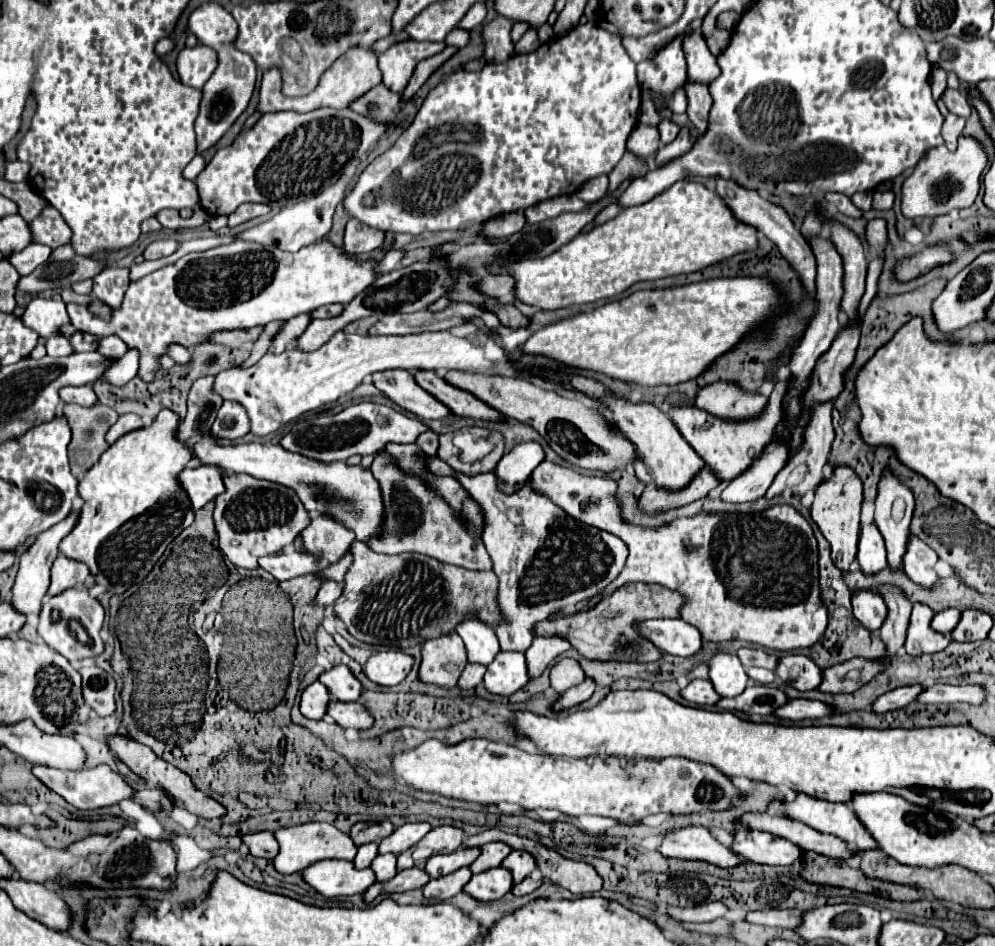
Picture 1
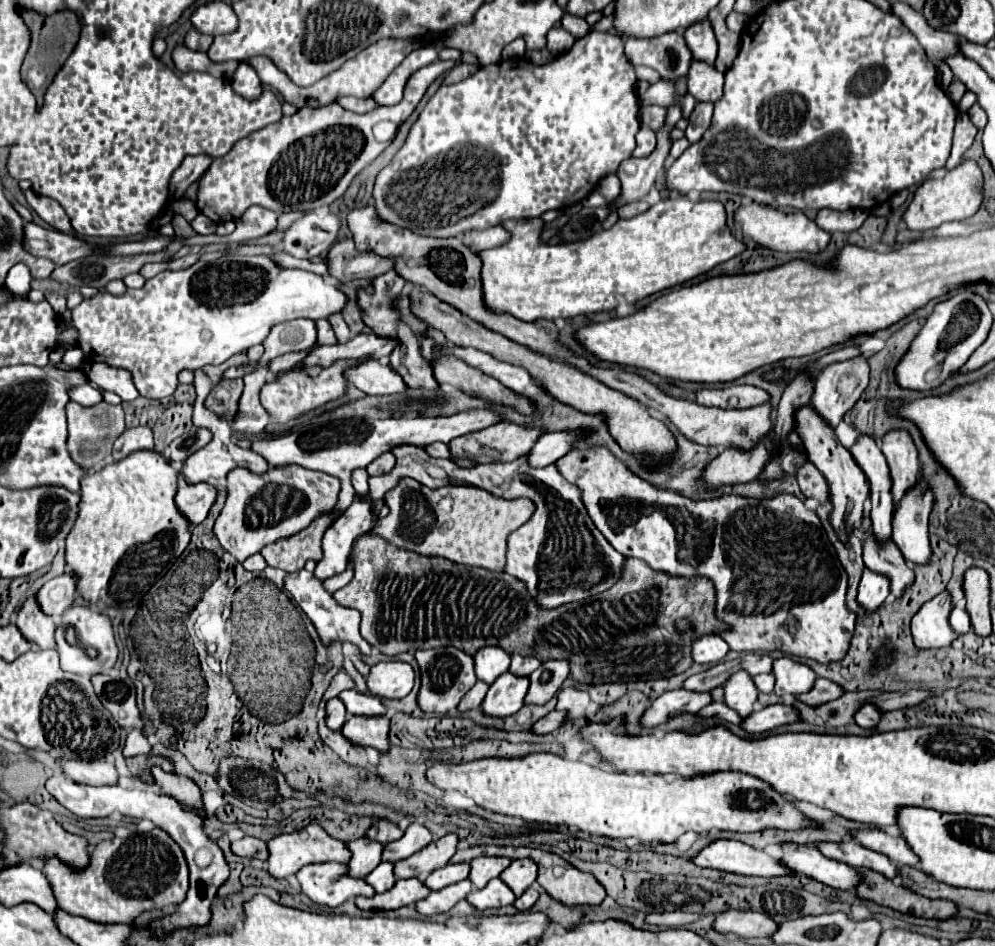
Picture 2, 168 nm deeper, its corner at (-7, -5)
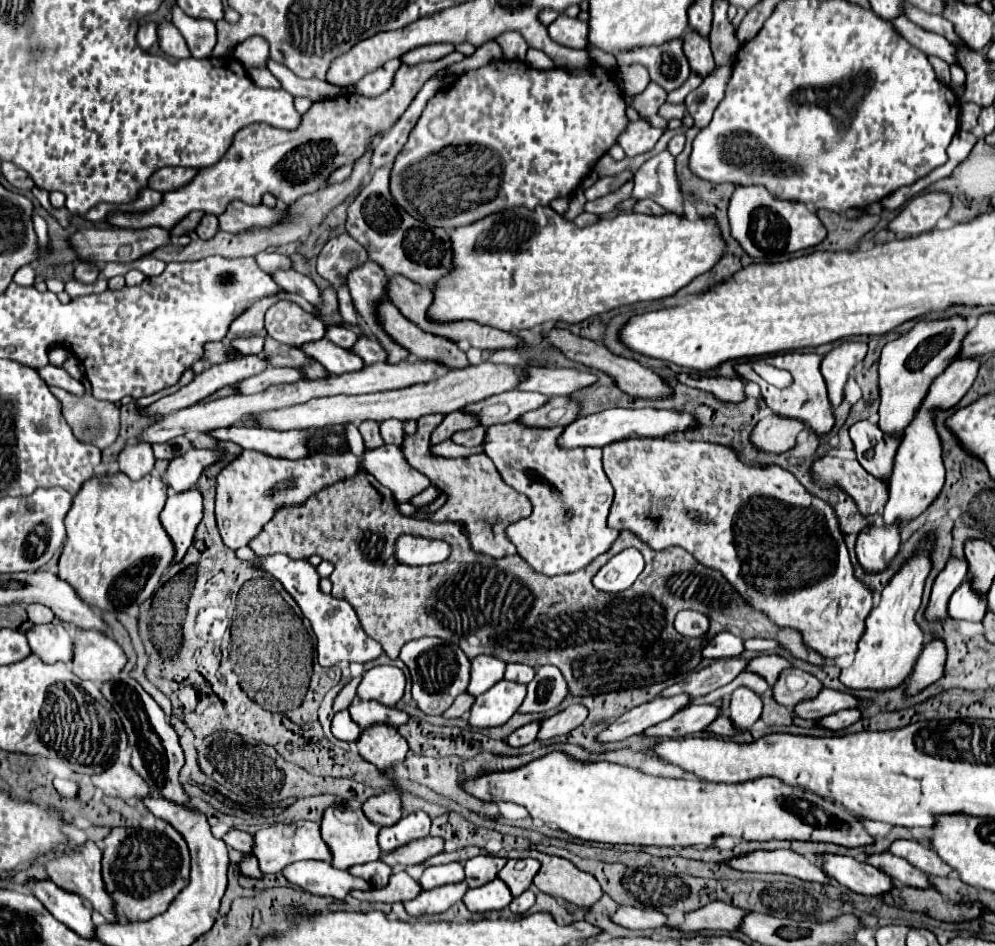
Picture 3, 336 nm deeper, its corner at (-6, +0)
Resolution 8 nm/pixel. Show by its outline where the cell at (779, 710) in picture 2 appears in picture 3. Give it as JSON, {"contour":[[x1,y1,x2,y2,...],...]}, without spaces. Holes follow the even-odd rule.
{"contour":[[719,715,719,719,715,719,705,731,713,733,713,735,723,735,723,737,733,737,737,733,737,729,733,727,733,723,727,715]]}

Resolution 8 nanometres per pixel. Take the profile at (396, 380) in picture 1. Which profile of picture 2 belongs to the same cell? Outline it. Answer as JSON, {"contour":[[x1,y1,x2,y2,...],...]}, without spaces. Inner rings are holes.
{"contour":[[366,362,346,372,346,378,366,394,396,396,406,394,406,384,386,362]]}

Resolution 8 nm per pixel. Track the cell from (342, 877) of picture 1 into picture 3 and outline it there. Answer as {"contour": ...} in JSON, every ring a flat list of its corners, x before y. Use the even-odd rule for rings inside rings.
{"contour":[[297,861,287,865,281,873,289,883,309,893,329,895,335,899,345,899,351,889,371,889,365,879,353,877,349,871,337,871,327,861]]}

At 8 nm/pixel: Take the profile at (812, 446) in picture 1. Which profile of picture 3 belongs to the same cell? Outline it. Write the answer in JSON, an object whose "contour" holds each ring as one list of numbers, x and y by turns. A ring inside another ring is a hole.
{"contour":[[841,341,839,347,829,351,821,361,821,373,827,383,829,401,837,407,843,401,843,387,847,383,849,371,865,359,867,343,863,341]]}

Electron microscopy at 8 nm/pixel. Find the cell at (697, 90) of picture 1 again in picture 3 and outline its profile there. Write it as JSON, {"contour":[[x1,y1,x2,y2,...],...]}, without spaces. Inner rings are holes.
{"contour":[[689,31,683,37,683,51,685,51,685,57,689,59,691,71,699,73,701,77,709,75,715,69,715,61,713,61,711,49,709,49,709,39,705,39,703,35]]}

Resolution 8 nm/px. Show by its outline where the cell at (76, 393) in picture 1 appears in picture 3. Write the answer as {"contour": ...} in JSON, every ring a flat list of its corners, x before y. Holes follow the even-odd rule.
{"contour":[[47,365,47,367,41,367,37,371,41,375,41,379,47,383,47,385,55,385,55,387,61,387,73,395,83,395,85,389,81,385,81,381,73,379,65,369,59,369,59,367,53,367,53,365]]}

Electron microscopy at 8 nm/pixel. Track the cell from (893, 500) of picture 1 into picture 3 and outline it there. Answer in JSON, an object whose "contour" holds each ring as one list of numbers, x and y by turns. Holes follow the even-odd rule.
{"contour":[[951,317,943,321,919,321,907,335,887,343,879,359,879,385,881,407,879,427,885,433,903,433,911,423,917,407,929,391,931,381,941,375,961,349,961,341,967,333,963,317]]}

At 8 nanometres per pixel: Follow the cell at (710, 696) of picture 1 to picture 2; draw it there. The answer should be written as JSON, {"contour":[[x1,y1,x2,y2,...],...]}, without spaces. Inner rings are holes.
{"contour":[[686,688,670,690,658,696,652,706,642,716,644,726,656,726,662,724,670,714,674,712,700,712,706,704,712,702,712,696,708,692,688,692]]}

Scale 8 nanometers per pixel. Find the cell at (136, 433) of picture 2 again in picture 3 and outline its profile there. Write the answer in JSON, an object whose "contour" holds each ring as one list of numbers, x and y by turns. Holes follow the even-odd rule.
{"contour":[[147,443,125,445,125,449,117,457,117,465,119,465,119,471,125,473,133,481,149,475,155,465,151,445,147,445]]}

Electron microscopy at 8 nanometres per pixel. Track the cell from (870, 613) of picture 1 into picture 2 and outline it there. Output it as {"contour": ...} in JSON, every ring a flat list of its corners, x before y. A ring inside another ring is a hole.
{"contour":[[866,568,860,580,860,586,858,586,858,604,866,612,876,612,886,602,886,596,890,594,888,586,890,582,886,576,876,574]]}

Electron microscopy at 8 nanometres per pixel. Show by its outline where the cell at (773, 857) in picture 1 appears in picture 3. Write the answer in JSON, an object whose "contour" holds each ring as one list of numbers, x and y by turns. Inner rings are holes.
{"contour":[[821,855,825,859,823,871,835,879,837,883,845,885,847,889,861,893,861,895,883,895,893,889,895,881,883,873,881,869,861,863,853,857,841,857,841,855]]}

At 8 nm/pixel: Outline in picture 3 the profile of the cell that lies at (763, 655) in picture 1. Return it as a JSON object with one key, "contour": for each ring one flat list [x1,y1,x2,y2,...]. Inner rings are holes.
{"contour":[[733,657,733,659,719,659,713,665,691,673,685,681,671,685,661,691,661,697,671,697,679,693,689,693,691,697,701,697,707,695,727,683,731,683,747,665,747,659,743,657]]}

